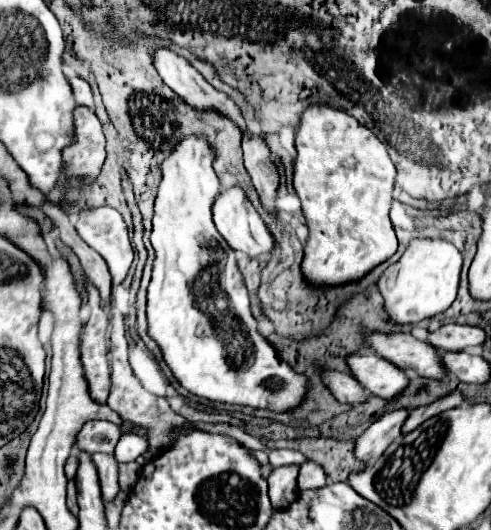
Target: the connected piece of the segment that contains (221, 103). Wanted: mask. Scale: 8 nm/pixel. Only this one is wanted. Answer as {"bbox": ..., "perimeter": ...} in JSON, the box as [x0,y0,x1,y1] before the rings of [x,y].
{"bbox":[152,48,246,130],"perimeter":[[[156,48],[156,50],[152,52],[152,62],[154,62],[154,68],[158,70],[160,78],[162,78],[180,98],[184,98],[188,104],[192,104],[194,108],[204,108],[204,110],[216,108],[218,112],[222,112],[222,114],[226,114],[228,118],[232,118],[232,120],[240,126],[240,130],[246,128],[246,122],[244,122],[244,118],[242,118],[238,106],[236,106],[224,92],[218,92],[214,86],[210,86],[210,84],[202,78],[202,74],[200,74],[186,58],[182,58],[180,54],[172,52],[170,48]]]}

